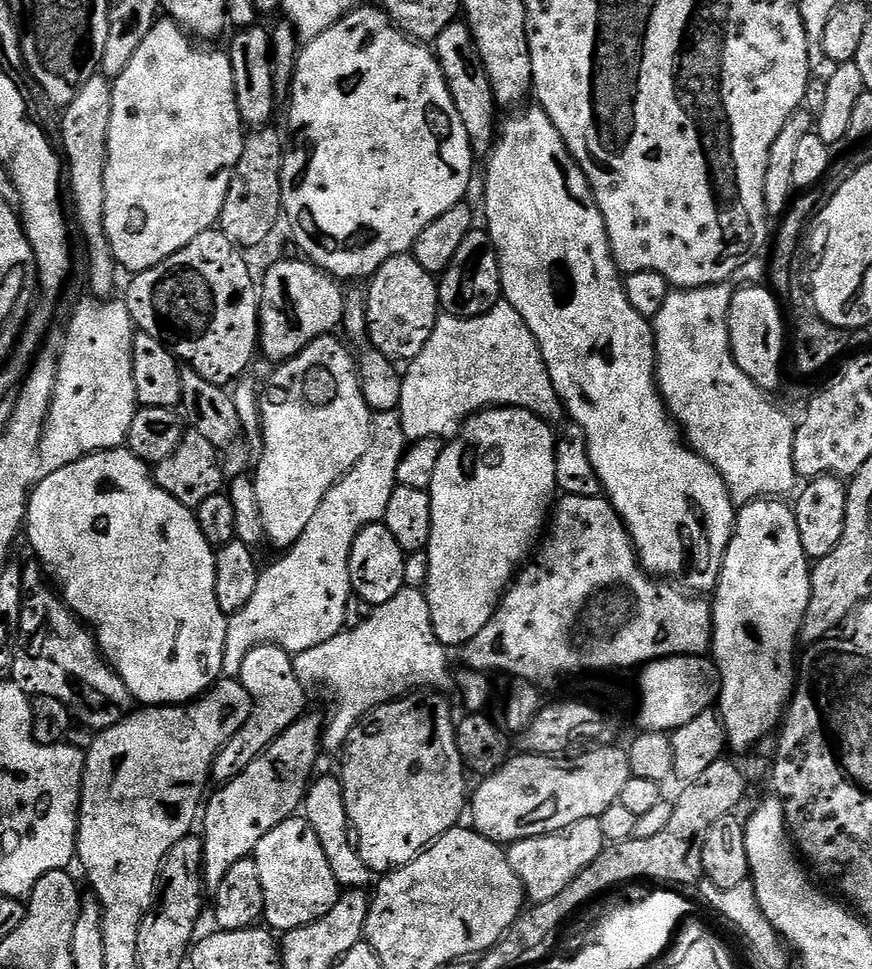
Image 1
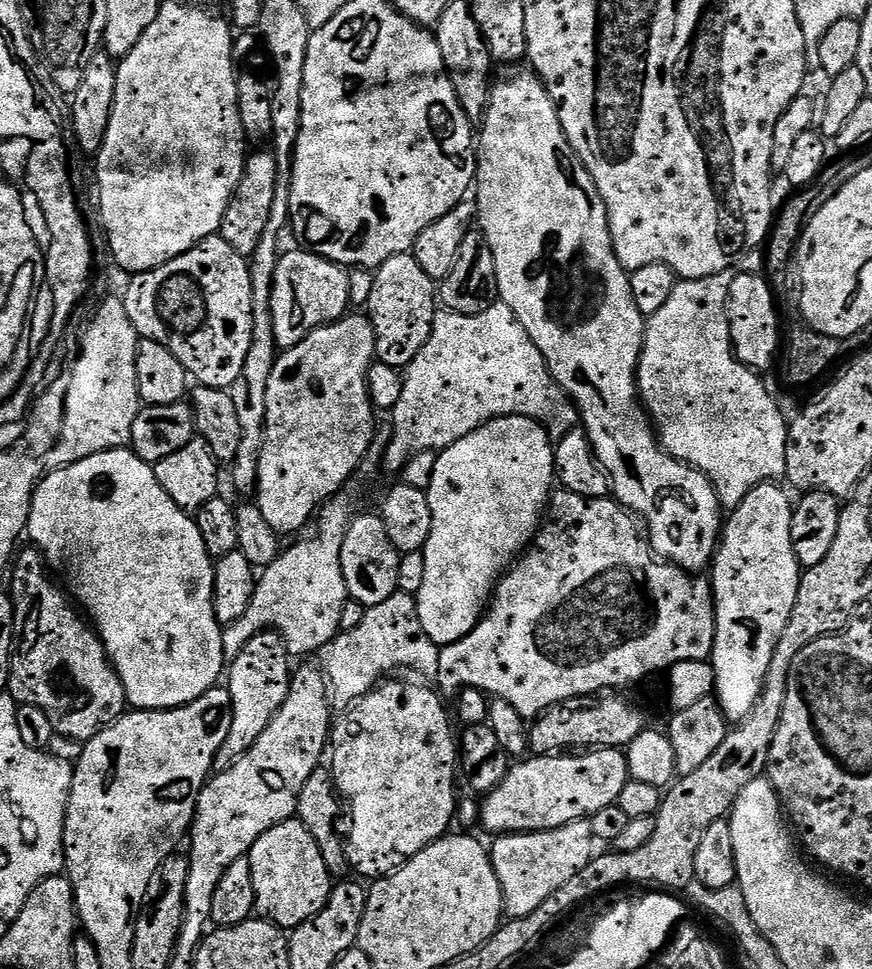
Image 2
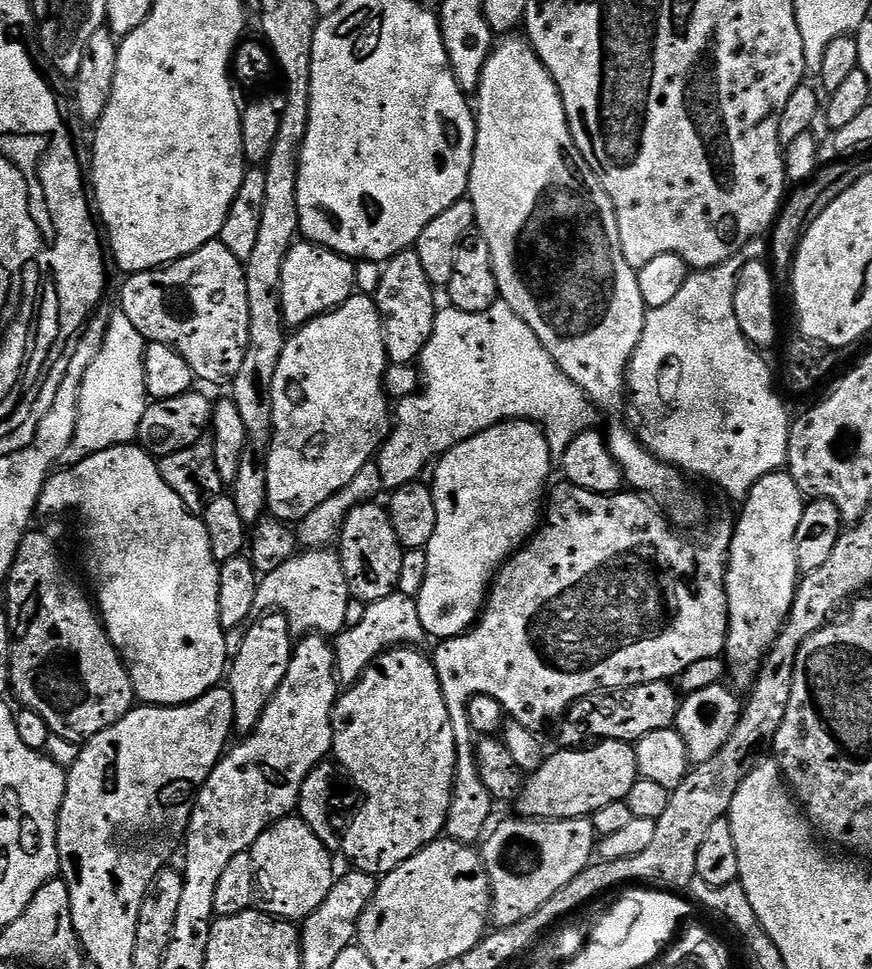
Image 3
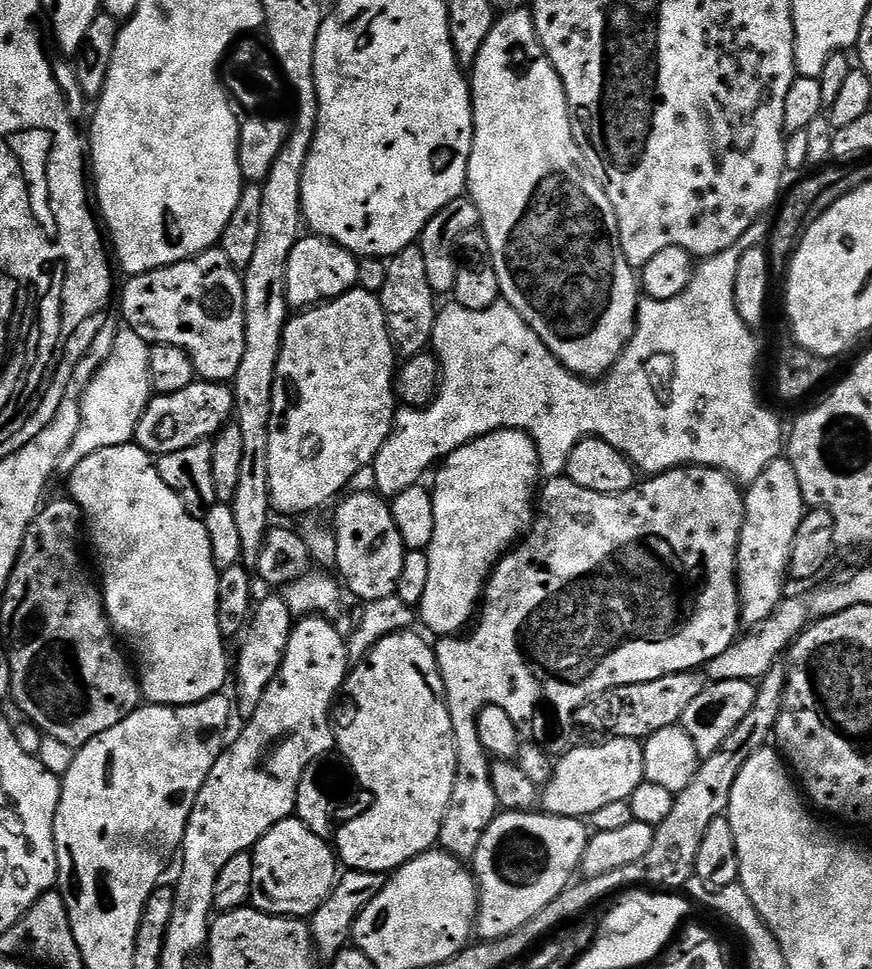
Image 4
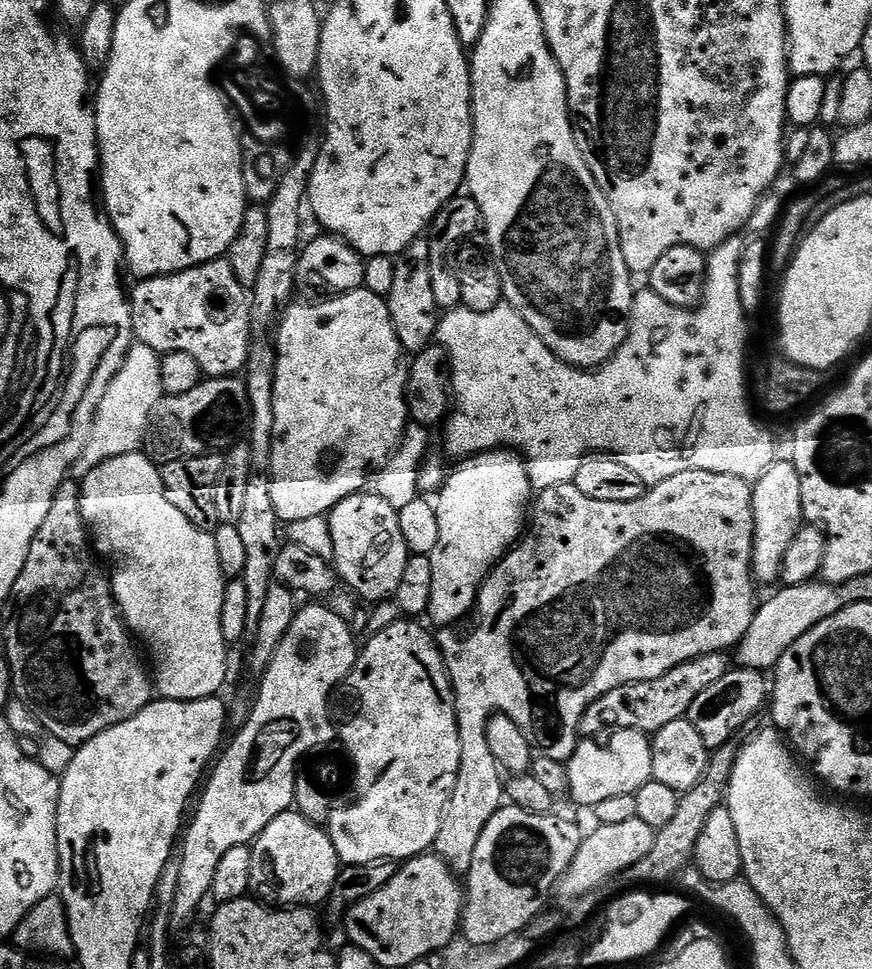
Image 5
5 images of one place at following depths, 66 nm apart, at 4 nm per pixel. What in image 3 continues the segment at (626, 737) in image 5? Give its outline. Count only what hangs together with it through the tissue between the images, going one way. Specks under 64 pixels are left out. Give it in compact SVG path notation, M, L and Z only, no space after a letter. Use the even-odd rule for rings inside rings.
M602 740L588 747L583 750L560 750L564 752L549 755L544 764L523 781L514 801L514 807L520 811L517 813L530 820L565 820L579 816L588 818L593 812L602 810L602 806L610 806L610 802L627 800L630 786L634 786L638 779L635 747L626 740Z

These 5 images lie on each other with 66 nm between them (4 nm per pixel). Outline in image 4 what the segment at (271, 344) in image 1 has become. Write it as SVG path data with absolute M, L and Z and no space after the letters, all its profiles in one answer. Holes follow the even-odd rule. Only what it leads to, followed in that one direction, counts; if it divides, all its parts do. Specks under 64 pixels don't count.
M315 234L301 235L294 250L290 250L290 262L286 270L289 309L307 310L351 292L361 283L360 264L361 261L354 253L338 246L332 240Z

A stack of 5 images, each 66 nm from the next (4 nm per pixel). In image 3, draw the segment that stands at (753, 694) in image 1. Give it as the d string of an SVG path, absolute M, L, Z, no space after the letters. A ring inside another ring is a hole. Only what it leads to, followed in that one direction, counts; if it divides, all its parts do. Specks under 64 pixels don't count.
M784 470L766 474L743 501L744 509L732 528L724 579L728 599L726 660L731 667L755 669L788 620L798 583L794 538L805 503L794 478Z

